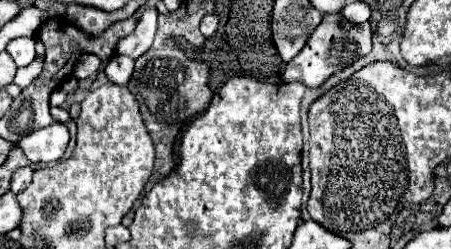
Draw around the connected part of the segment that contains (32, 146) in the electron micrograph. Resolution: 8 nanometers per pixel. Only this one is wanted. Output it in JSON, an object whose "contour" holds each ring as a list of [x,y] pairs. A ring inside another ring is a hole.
{"contour":[[[52,123],[22,137],[22,151],[32,163],[52,163],[64,155],[68,139],[66,125]]]}

